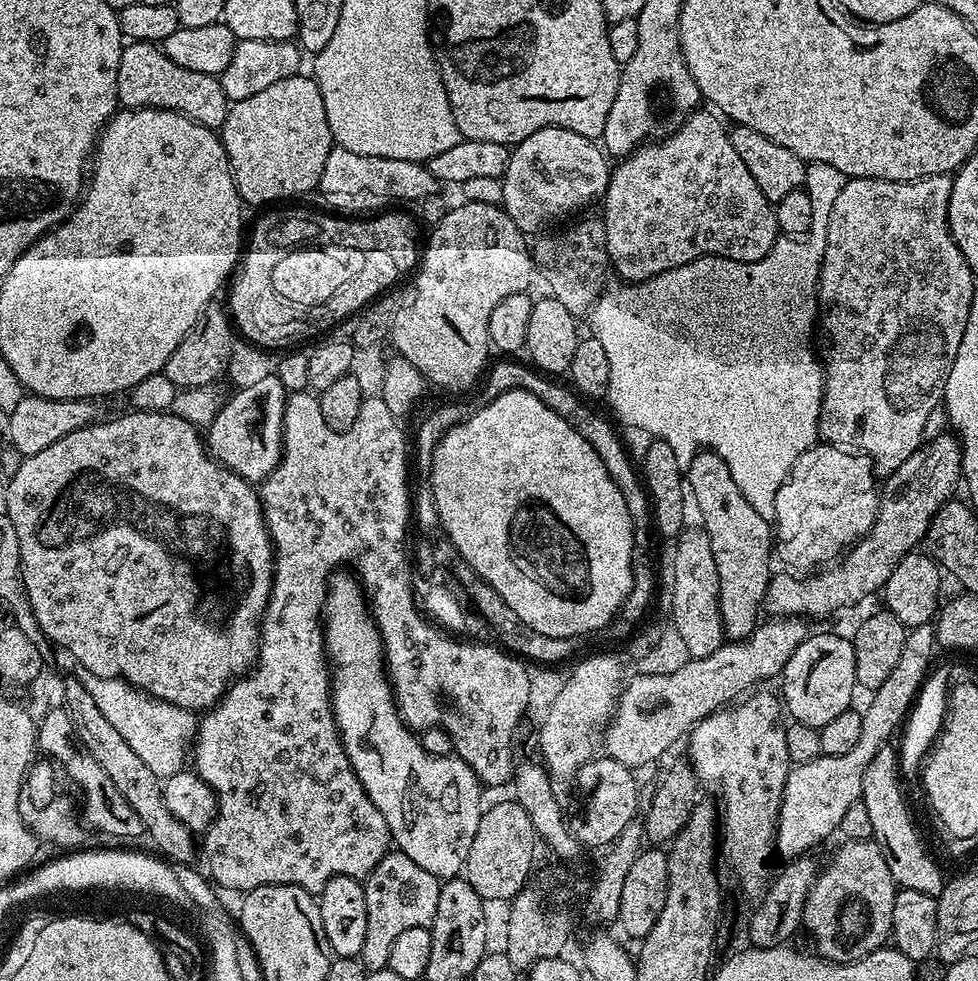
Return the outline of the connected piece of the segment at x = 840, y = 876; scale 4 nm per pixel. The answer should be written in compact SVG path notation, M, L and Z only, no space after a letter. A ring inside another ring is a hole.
M875 839L852 840L844 844L832 856L828 865L823 865L817 875L812 889L804 903L803 931L808 931L812 939L815 955L821 960L828 960L832 964L849 964L855 960L866 958L874 950L885 947L892 935L892 915L894 914L894 898L898 891L896 880L890 874L890 866L886 866L884 850Z

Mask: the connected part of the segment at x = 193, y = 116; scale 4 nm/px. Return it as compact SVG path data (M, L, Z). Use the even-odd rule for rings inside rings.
M141 40L125 43L118 62L116 98L124 108L165 108L181 112L186 118L213 130L224 127L230 107L217 77L178 66L174 58L164 53L160 44L147 44Z

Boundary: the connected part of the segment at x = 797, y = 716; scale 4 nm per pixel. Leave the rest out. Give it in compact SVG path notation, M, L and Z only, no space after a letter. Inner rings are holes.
M832 632L810 634L790 654L790 662L786 662L782 673L784 680L784 696L782 704L793 721L805 724L814 729L826 726L838 714L849 711L853 707L852 695L858 692L856 675L854 674L854 646L847 635L835 636Z

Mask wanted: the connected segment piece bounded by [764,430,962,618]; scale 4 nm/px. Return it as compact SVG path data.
M944 431L940 437L934 438L923 452L901 463L894 474L900 493L893 500L881 499L875 526L856 541L839 562L811 574L773 575L769 579L764 604L767 611L768 608L772 611L769 613L773 617L828 616L839 608L848 608L866 599L871 592L879 593L883 589L896 563L913 551L919 540L921 543L927 537L930 522L941 506L957 495L956 487L962 484L962 450L959 439L951 431Z

